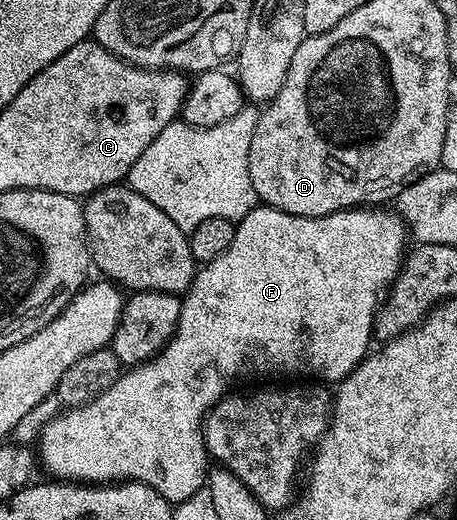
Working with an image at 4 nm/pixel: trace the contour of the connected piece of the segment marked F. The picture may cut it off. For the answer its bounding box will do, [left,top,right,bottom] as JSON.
[39,204,407,503]

